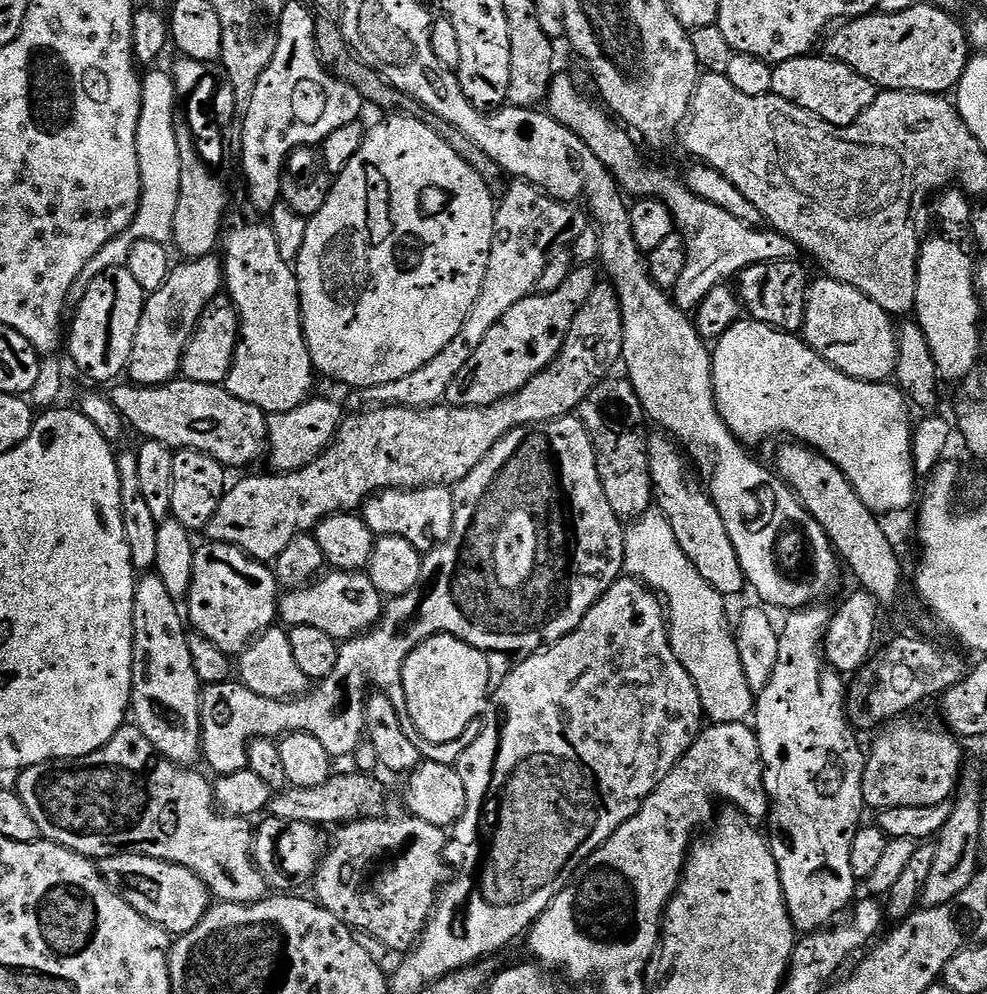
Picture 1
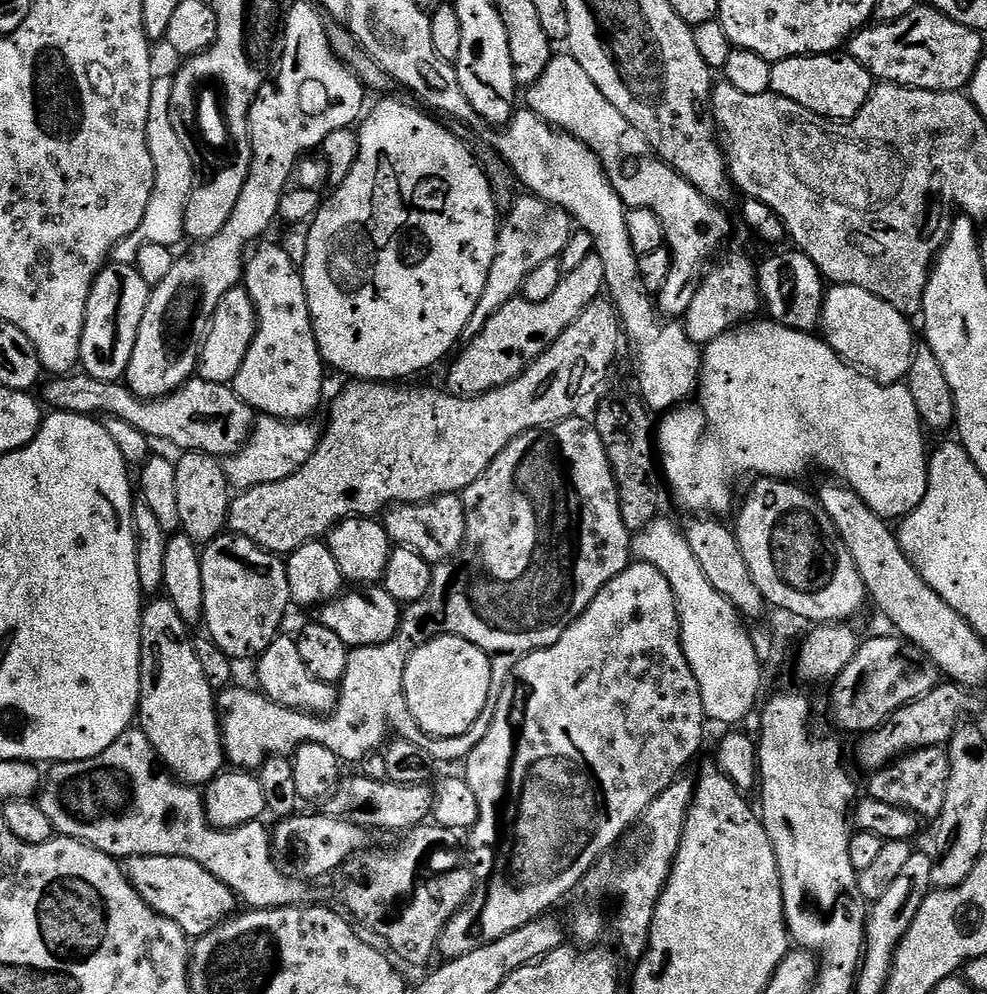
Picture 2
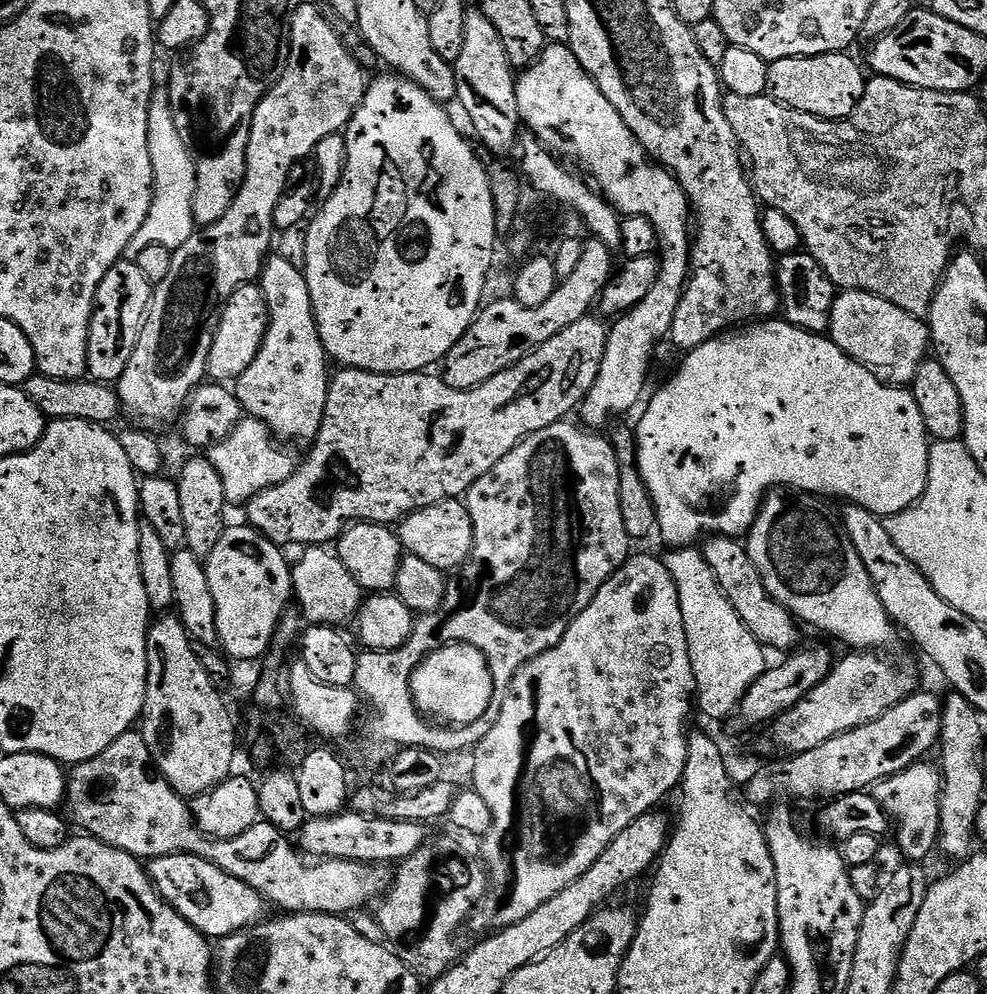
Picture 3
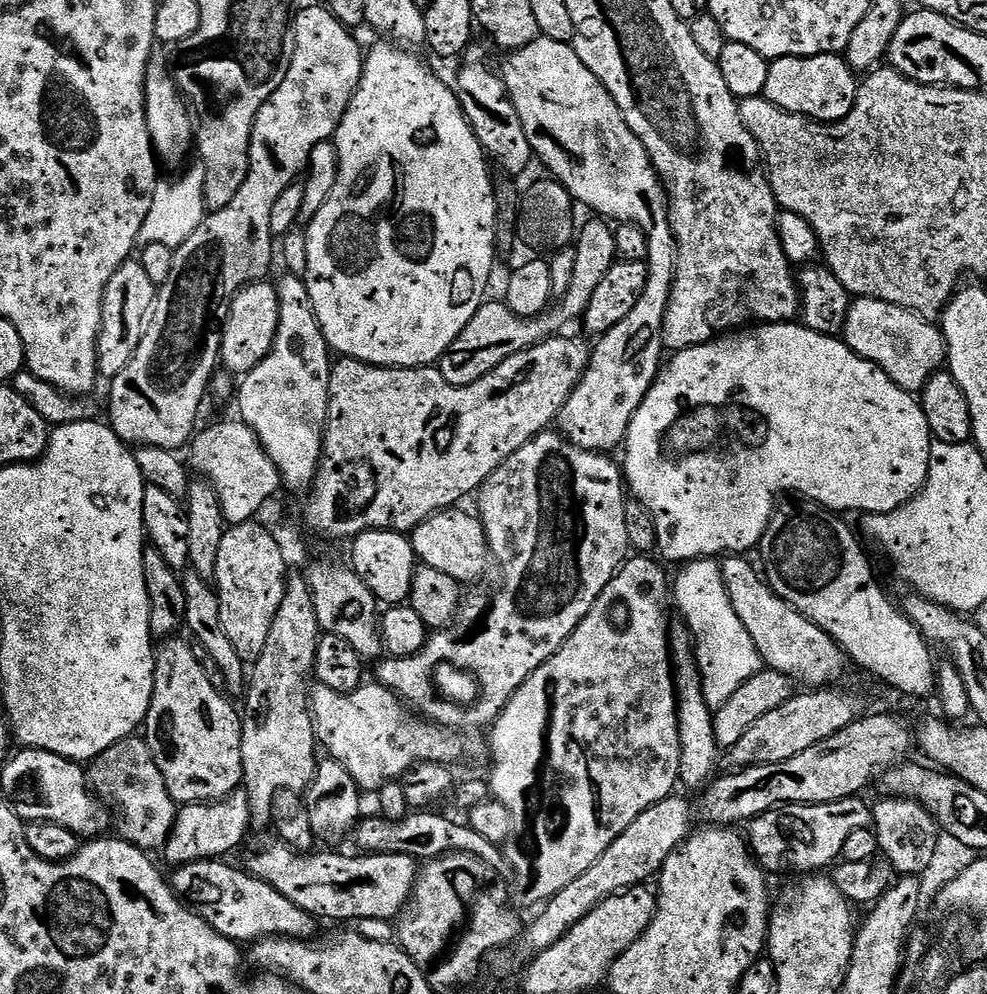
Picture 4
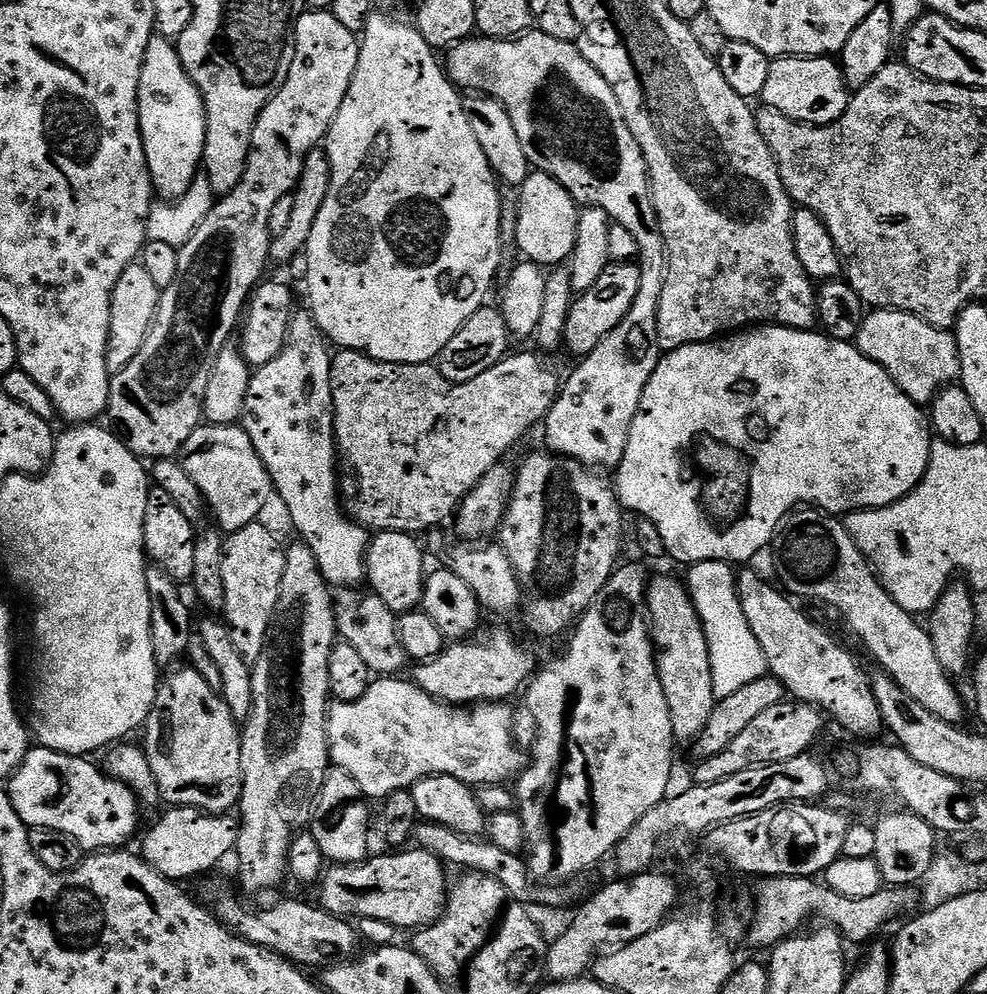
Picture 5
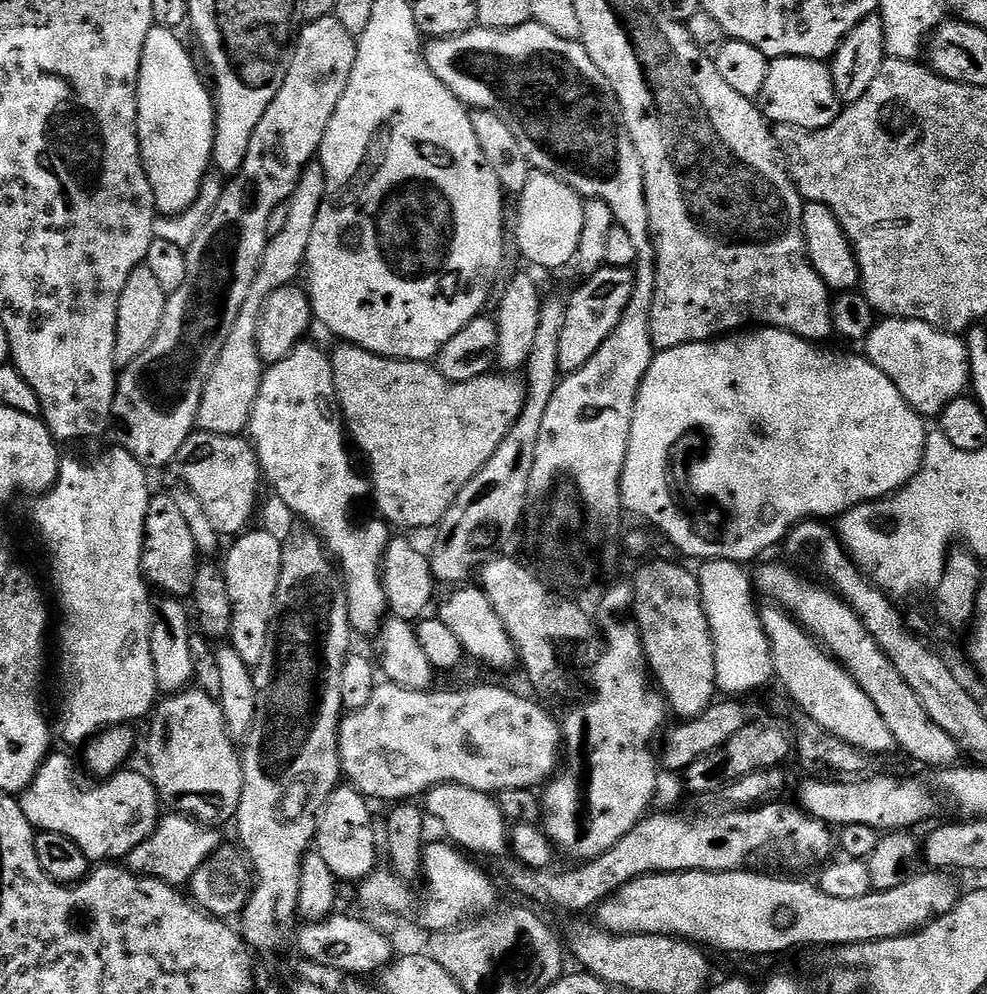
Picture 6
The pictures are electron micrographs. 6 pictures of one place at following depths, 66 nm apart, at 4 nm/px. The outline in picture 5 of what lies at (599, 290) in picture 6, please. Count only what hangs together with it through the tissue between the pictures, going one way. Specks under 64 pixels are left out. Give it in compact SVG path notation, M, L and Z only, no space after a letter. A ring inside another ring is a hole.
M609 263L607 272L590 286L590 290L579 293L573 299L572 308L569 310L568 321L565 324L564 341L566 348L576 355L576 358L589 356L613 330L626 318L630 306L634 306L634 298L638 294L640 282L640 265Z

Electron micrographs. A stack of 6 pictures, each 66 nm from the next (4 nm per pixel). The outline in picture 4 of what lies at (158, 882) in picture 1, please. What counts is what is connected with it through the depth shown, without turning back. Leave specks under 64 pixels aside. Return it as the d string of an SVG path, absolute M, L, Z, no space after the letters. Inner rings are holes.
M219 859L182 864L170 876L172 891L211 928L218 930L218 934L237 942L255 942L263 940L265 936L308 942L316 936L317 917L294 906L290 898L278 894L278 890L250 875L243 867L231 868L224 863L228 862Z

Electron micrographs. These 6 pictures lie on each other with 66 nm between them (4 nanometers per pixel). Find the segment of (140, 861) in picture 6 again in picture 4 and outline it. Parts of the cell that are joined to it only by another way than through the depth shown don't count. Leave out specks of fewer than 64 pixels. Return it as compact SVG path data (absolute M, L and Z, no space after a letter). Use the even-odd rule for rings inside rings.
M243 790L231 792L225 800L209 800L206 804L185 804L177 811L176 821L172 827L172 833L162 849L164 860L171 866L193 864L199 860L219 860L227 857L227 852L232 852L244 839L252 828L252 815L250 814L250 802L248 793Z

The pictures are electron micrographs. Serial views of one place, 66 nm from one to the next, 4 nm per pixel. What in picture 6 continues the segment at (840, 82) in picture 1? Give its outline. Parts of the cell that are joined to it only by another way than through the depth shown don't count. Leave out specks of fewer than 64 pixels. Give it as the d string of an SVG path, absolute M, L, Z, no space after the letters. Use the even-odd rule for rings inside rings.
M783 56L769 63L766 82L758 97L758 107L764 113L764 119L773 125L802 126L813 130L830 126L842 111L834 90L831 67L822 60L793 56Z

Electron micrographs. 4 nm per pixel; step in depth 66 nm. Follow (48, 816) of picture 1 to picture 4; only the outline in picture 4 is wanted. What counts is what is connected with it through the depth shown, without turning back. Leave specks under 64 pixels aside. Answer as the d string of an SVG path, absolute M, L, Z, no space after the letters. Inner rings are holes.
M133 734L125 740L114 742L95 760L87 765L88 787L92 789L101 805L116 811L114 824L120 827L119 835L134 846L145 850L163 849L172 833L178 805L170 798L166 782L154 762L143 735ZM271 838L265 844L260 844L248 857L242 861L243 867L250 875L256 876L284 894L302 910L311 916L324 920L348 920L355 922L360 919L380 919L395 921L404 910L404 905L412 896L412 886L416 883L418 864L411 856L402 854L355 854L343 856L340 852L320 852L315 854L301 854L295 852L289 844L279 838Z

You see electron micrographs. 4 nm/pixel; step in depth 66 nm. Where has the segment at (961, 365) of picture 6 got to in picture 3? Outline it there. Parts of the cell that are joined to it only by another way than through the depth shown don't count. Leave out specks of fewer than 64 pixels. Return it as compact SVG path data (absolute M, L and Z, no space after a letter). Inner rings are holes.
M841 291L832 311L830 339L851 360L869 368L878 379L893 386L908 386L930 352L930 329L923 319L906 314L894 302L869 292Z

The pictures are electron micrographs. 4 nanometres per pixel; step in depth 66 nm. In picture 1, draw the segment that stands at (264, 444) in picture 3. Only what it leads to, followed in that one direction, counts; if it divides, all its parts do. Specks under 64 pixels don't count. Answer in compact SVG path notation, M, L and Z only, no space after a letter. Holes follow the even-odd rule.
M309 398L302 406L285 412L274 412L268 416L267 459L277 473L297 472L310 462L317 460L334 443L336 431L342 423L340 408L332 400Z

